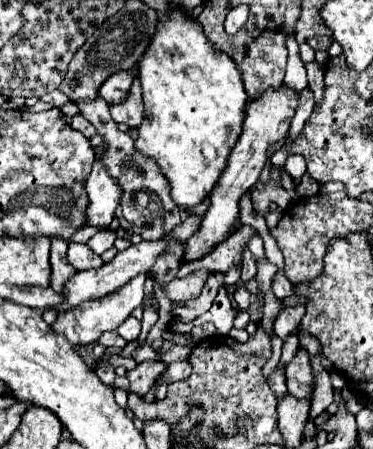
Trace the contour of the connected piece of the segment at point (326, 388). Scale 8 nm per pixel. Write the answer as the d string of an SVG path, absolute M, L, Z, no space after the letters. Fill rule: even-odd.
M321 356L310 357L310 364L316 377L316 387L309 414L309 418L314 419L326 411L327 407L334 401L334 393L330 373L322 366Z

